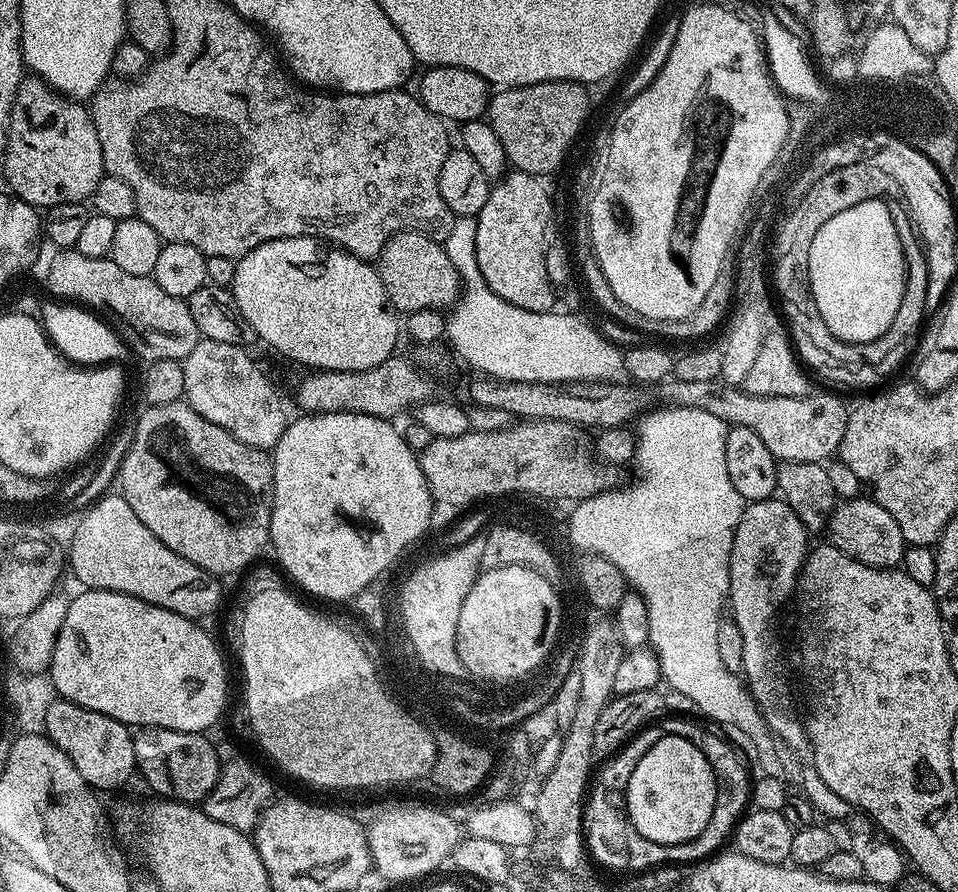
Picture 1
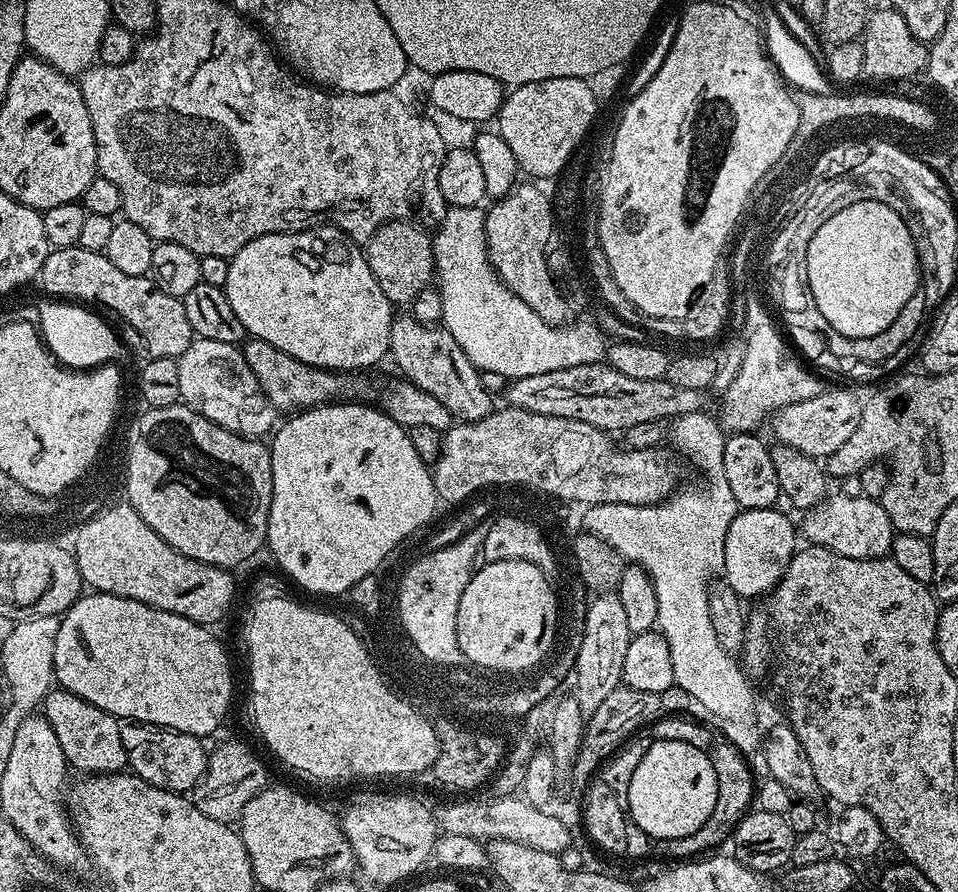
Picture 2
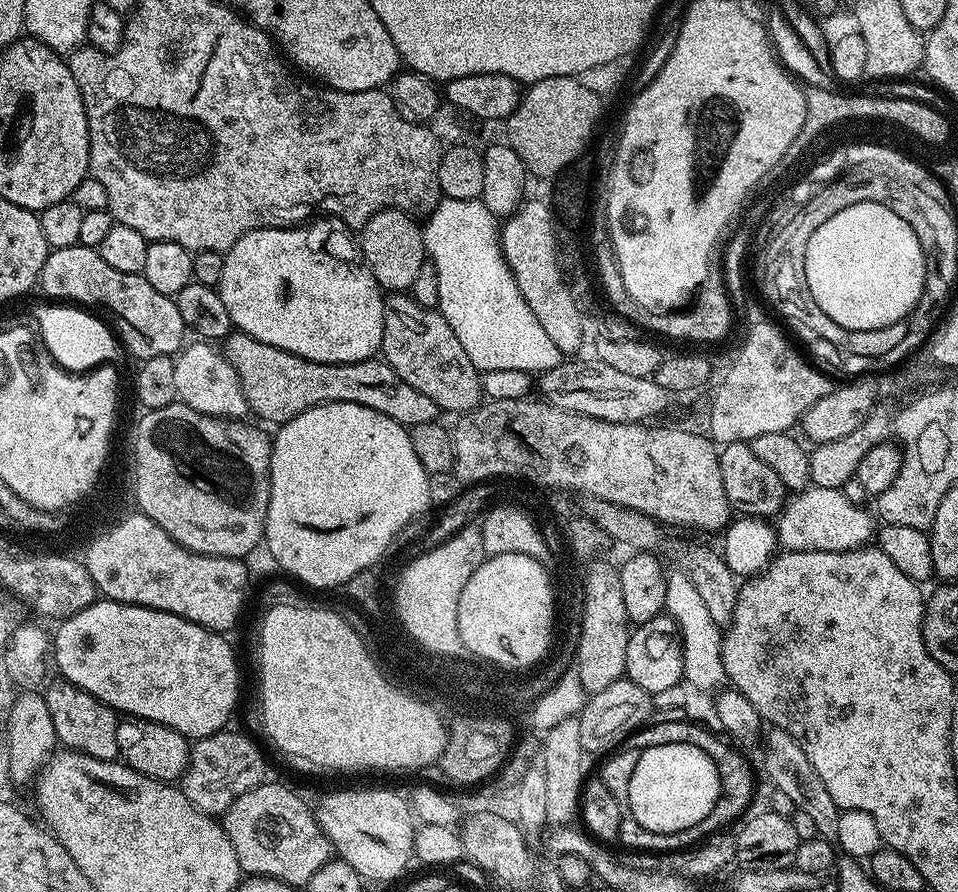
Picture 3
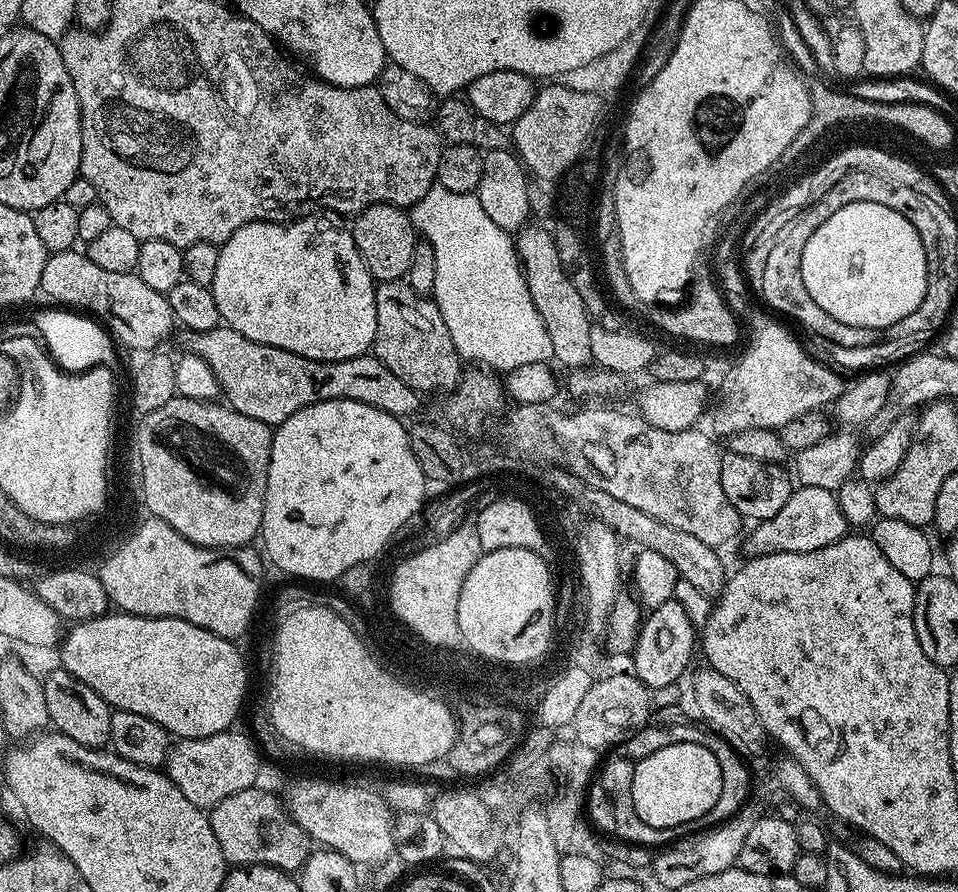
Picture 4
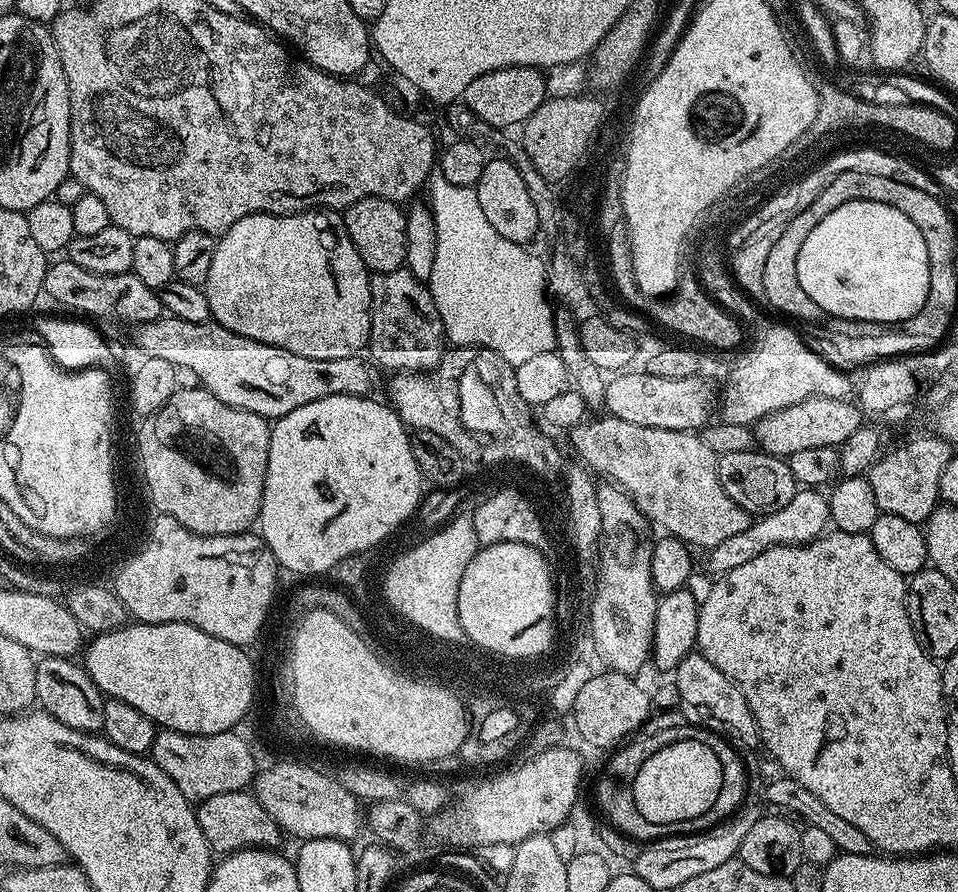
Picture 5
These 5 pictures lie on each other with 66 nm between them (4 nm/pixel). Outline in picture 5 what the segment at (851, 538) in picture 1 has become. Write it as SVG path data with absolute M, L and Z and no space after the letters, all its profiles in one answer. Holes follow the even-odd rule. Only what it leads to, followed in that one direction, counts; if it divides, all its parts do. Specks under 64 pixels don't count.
M805 487L796 491L794 498L790 498L790 503L782 506L782 510L774 510L774 514L757 519L746 530L742 530L742 534L733 534L731 538L718 542L718 546L707 549L708 568L713 572L713 577L719 578L750 562L750 558L758 558L762 550L783 544L809 544L811 540L825 535L829 524L827 495L815 487Z

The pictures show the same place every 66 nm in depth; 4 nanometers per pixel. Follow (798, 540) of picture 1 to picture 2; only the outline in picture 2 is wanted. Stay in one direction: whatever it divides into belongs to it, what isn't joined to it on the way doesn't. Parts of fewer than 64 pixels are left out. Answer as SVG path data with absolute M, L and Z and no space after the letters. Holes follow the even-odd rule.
M773 506L737 511L734 522L730 522L730 530L726 530L722 576L741 598L767 596L776 587L776 583L784 577L793 556L798 551L797 525L791 524L778 509L779 507Z

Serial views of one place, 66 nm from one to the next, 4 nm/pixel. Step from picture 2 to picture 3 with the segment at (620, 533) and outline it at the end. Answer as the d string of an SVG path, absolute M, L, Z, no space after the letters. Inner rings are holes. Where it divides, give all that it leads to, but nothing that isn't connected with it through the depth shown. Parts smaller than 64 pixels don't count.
M680 570L675 572L673 571L668 577L668 589L666 590L664 606L667 615L672 616L676 625L680 628L680 637L684 647L684 680L693 689L719 689L726 680L724 667L722 666L722 654L720 653L721 629L717 628L710 618L706 605L702 603L698 590L694 590L690 578Z

